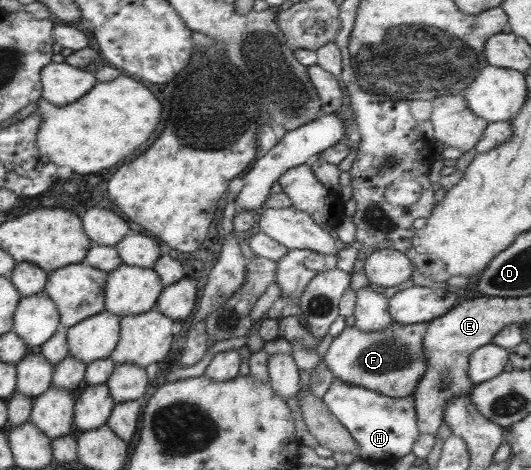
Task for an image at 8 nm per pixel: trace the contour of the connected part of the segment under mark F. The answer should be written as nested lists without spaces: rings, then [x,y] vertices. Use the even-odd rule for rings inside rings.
[[[391,322],[383,330],[363,332],[357,326],[345,327],[342,333],[333,337],[322,361],[336,380],[341,380],[352,386],[361,386],[367,390],[374,390],[389,398],[403,398],[415,392],[417,383],[425,371],[425,358],[423,354],[423,333],[427,323],[399,324]]]

